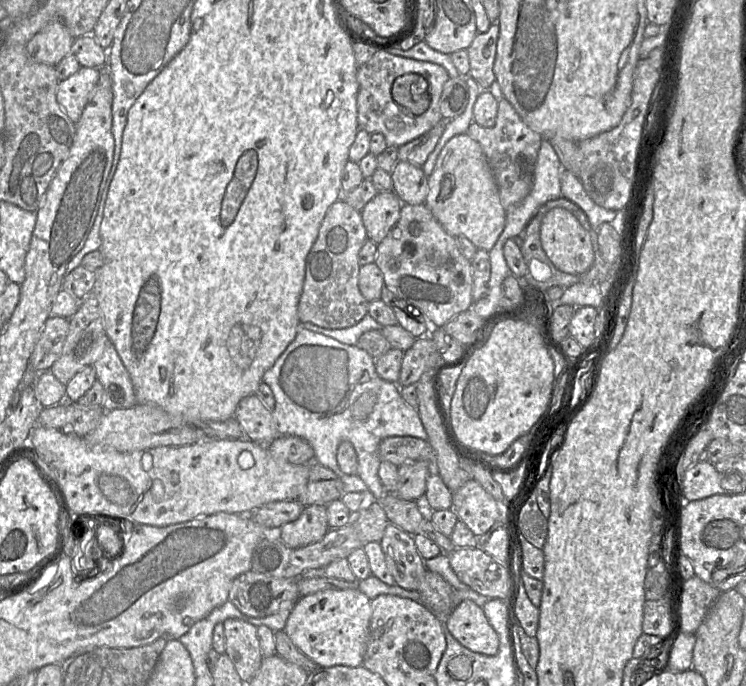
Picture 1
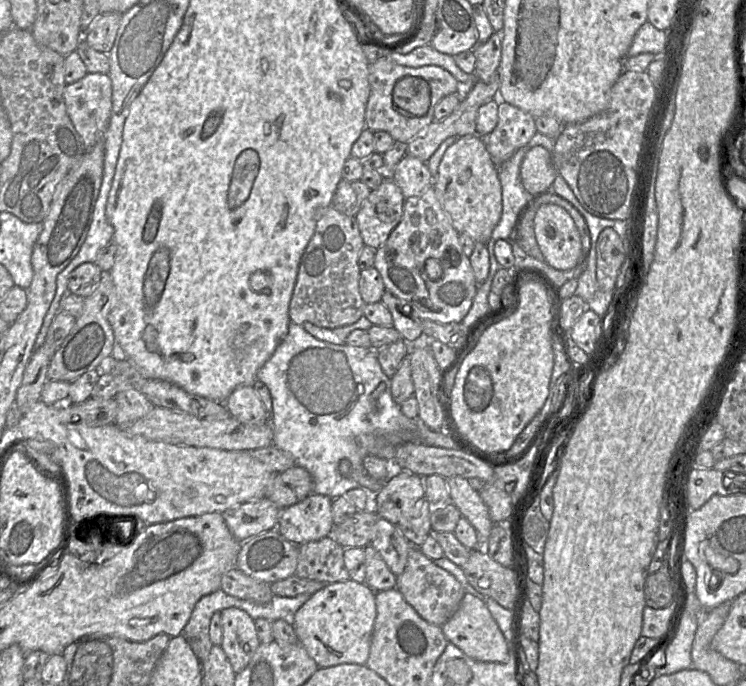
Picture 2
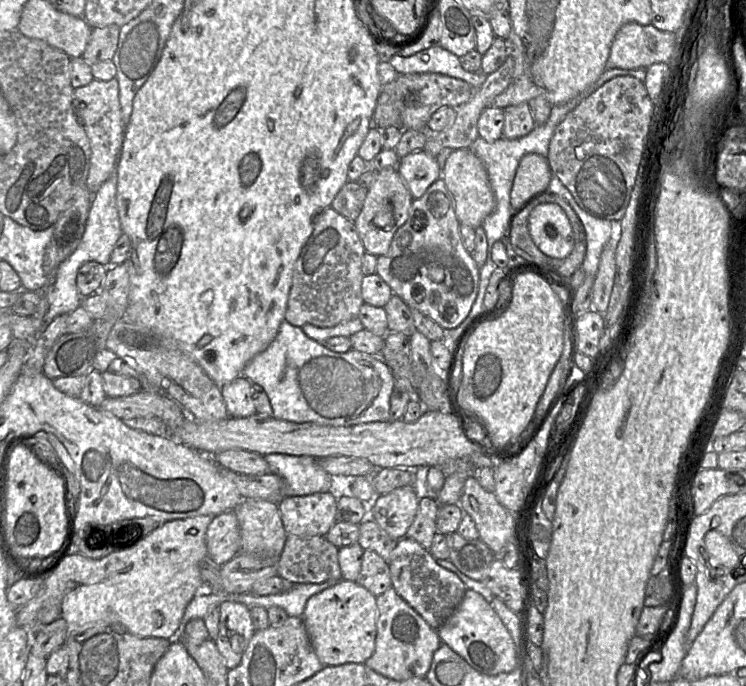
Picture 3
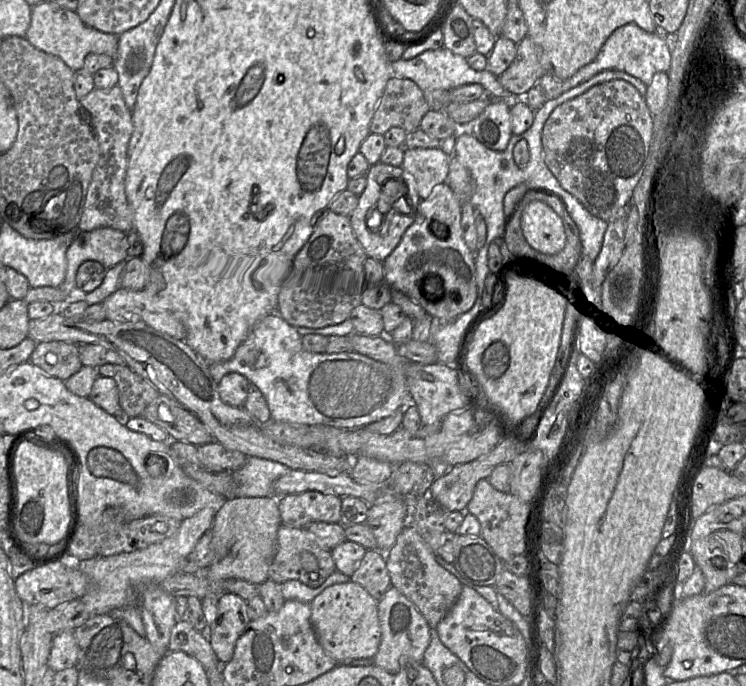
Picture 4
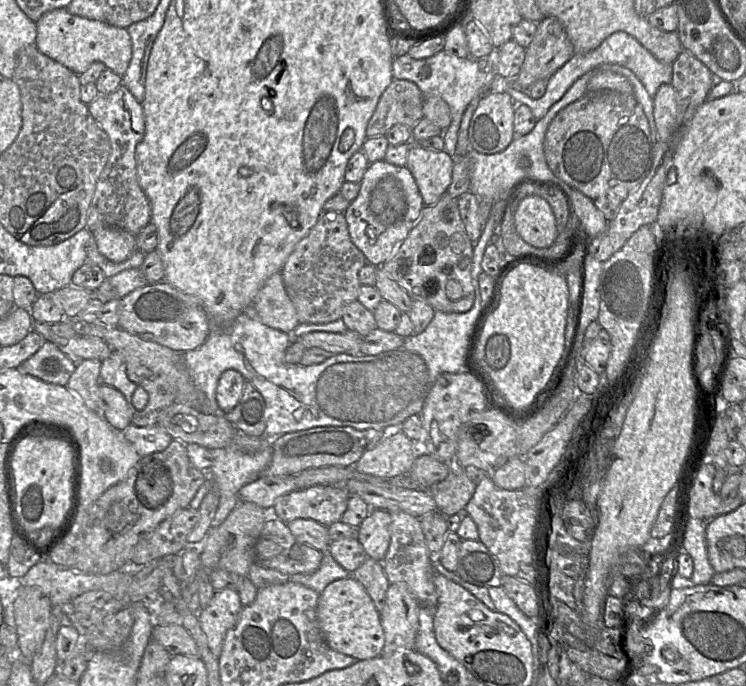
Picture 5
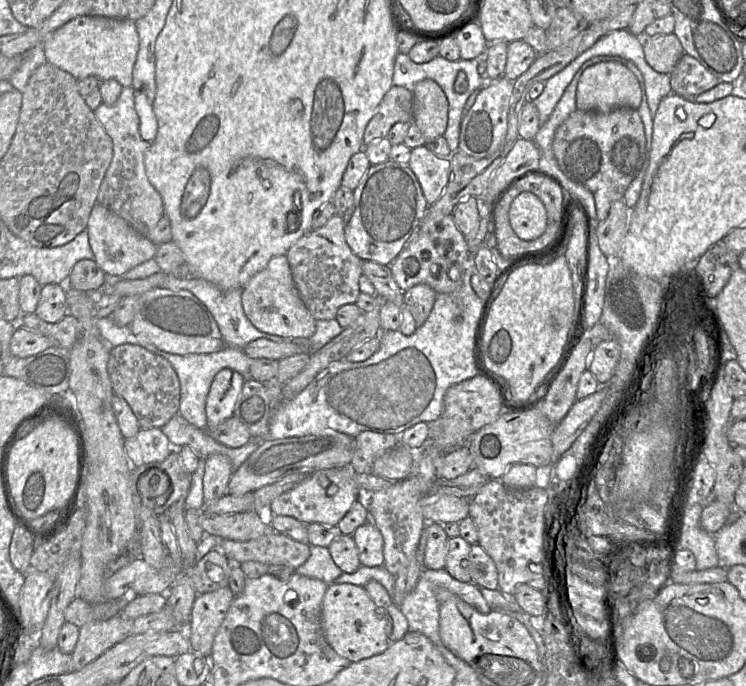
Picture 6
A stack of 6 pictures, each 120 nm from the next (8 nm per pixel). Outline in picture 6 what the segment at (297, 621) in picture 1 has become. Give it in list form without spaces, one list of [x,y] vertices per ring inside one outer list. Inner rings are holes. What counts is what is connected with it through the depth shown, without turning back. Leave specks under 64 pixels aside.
[[[350,583],[328,585],[322,602],[321,620],[329,645],[351,663],[381,654],[390,645],[385,619],[362,586]]]

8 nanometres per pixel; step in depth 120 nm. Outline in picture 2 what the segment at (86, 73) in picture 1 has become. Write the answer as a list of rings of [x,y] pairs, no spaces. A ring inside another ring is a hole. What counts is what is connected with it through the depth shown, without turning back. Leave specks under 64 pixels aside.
[[[87,73],[79,81],[66,85],[63,95],[66,111],[82,138],[85,151],[90,150],[98,141],[105,142],[112,113],[112,82],[108,74]]]

